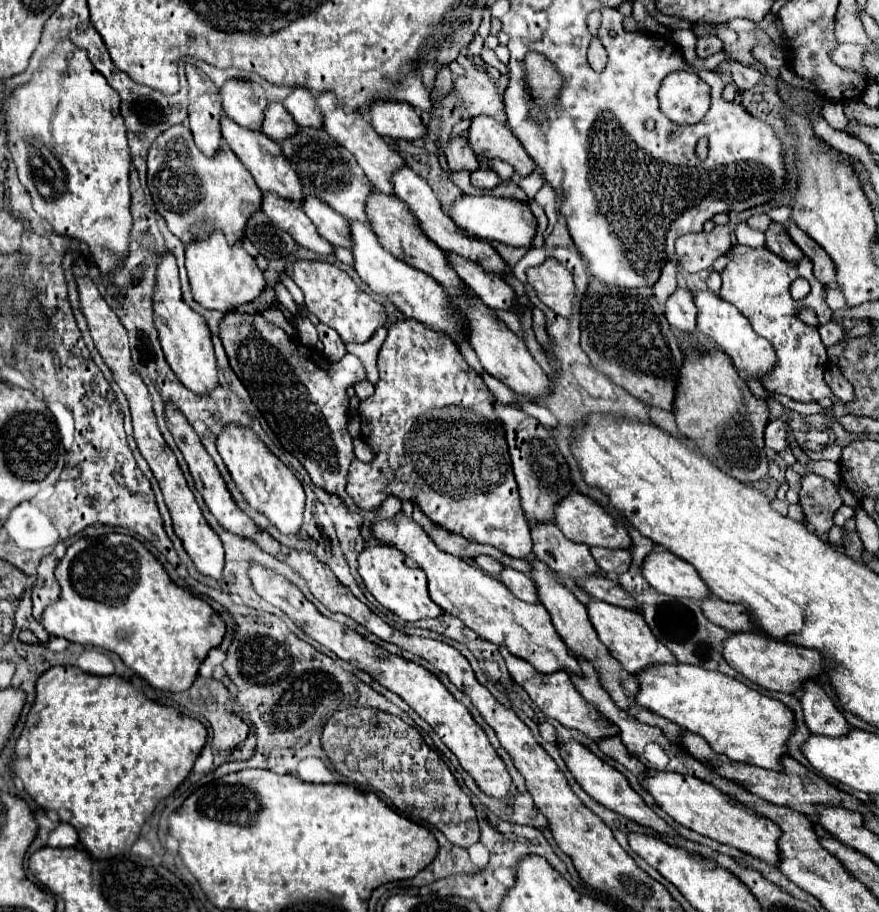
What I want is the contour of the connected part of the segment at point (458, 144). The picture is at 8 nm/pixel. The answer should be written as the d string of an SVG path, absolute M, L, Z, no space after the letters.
M464 136L452 138L448 142L448 146L444 148L444 154L446 154L446 160L448 160L450 172L462 172L462 170L474 172L474 170L480 168L478 162L476 162L476 156L472 154Z

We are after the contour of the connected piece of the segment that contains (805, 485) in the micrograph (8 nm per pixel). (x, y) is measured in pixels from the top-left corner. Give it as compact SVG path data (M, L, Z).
M806 472L800 478L800 508L804 512L806 524L814 526L814 532L820 538L826 538L828 530L834 526L834 514L844 504L842 496L838 494L838 488L834 482L814 474Z

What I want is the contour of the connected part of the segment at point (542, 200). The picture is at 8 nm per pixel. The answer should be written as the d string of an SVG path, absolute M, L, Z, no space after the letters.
M544 182L542 188L538 190L536 202L544 208L544 212L546 212L546 216L548 217L548 227L543 234L544 239L546 239L552 232L558 220L556 211L556 192L554 192L554 188L552 188L548 182Z

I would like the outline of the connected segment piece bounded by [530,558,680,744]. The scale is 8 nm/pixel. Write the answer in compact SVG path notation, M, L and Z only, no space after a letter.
M538 558L530 560L530 568L532 568L532 570L530 570L530 578L532 578L534 584L536 584L536 590L538 590L538 596L540 596L540 604L548 610L548 614L550 614L550 618L552 618L552 624L554 624L556 632L560 634L560 638L564 640L564 644L566 644L576 656L586 658L586 660L596 668L602 686L610 692L612 700L614 700L622 710L630 712L634 718L638 718L638 720L642 720L642 722L646 722L646 724L660 726L662 732L670 738L670 742L678 744L680 728L678 728L674 722L652 714L650 710L644 710L644 708L640 708L640 706L634 702L634 696L636 696L636 692L638 692L638 682L636 682L636 678L634 678L632 674L628 674L628 672L620 666L620 662L618 662L618 660L606 650L606 646L598 640L596 630L594 630L590 618L588 618L586 606L584 606L564 584L558 582L558 574L552 572L550 566L542 564L542 560L538 560Z

